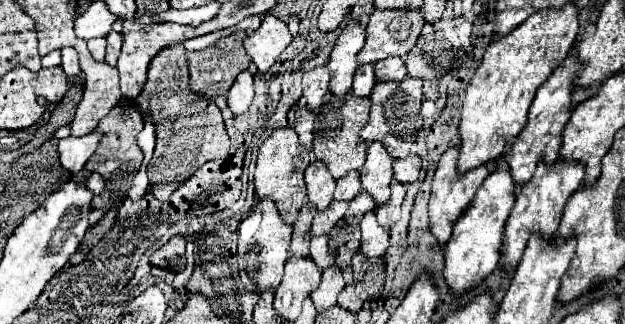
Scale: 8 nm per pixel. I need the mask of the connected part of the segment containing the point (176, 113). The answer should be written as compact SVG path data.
M174 44L170 48L162 48L148 66L148 78L146 84L140 92L148 106L150 106L150 116L156 126L156 148L154 156L148 164L148 180L152 186L152 194L158 200L170 200L170 196L178 190L182 182L186 182L200 166L204 166L210 160L224 158L230 148L230 138L226 134L226 126L220 114L220 108L214 104L214 100L206 98L196 98L190 88L188 88L188 64L186 64L186 50L182 44Z

